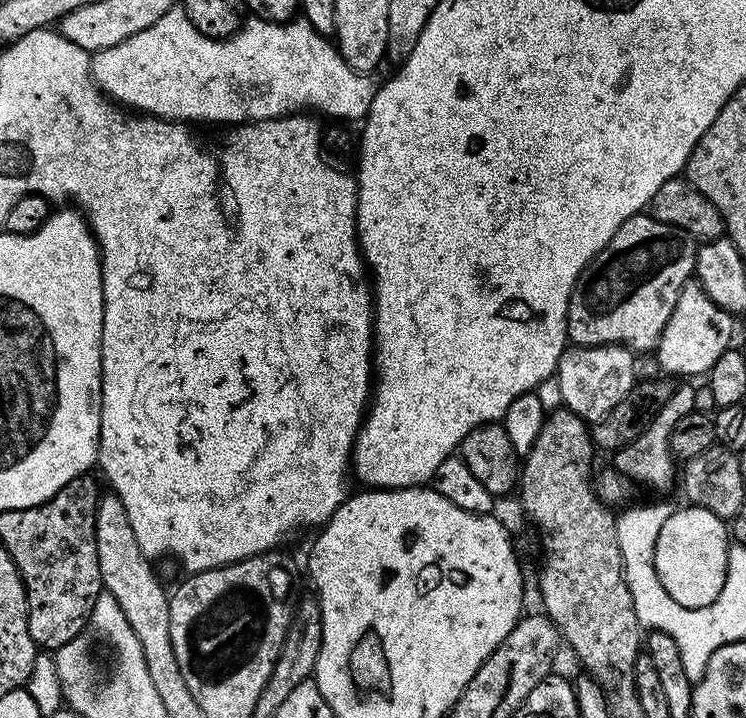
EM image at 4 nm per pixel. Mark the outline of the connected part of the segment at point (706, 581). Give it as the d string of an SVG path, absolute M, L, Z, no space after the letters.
M695 506L677 507L670 518L666 518L666 526L662 526L662 534L658 534L658 542L654 550L654 566L658 570L658 578L662 578L662 586L666 586L666 594L674 598L683 608L705 608L718 598L728 573L728 549L730 547L730 528L723 520L719 520L710 510Z

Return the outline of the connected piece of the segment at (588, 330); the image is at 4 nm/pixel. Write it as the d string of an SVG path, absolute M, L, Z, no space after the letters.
M651 214L632 216L610 238L608 245L580 273L576 289L568 299L568 340L576 346L596 348L600 344L619 344L632 349L633 353L651 353L660 341L670 314L678 302L682 286L693 279L696 271L696 250L698 244L687 232L658 222Z

